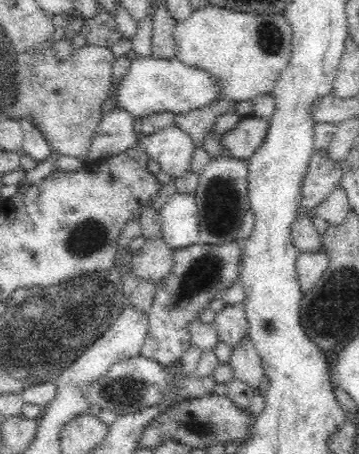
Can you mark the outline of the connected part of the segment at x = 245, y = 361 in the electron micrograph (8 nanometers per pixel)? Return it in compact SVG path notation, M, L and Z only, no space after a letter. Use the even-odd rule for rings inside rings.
M247 339L240 347L237 347L228 362L233 371L234 378L243 381L255 391L262 391L261 382L265 376L260 356L257 354L251 339Z

